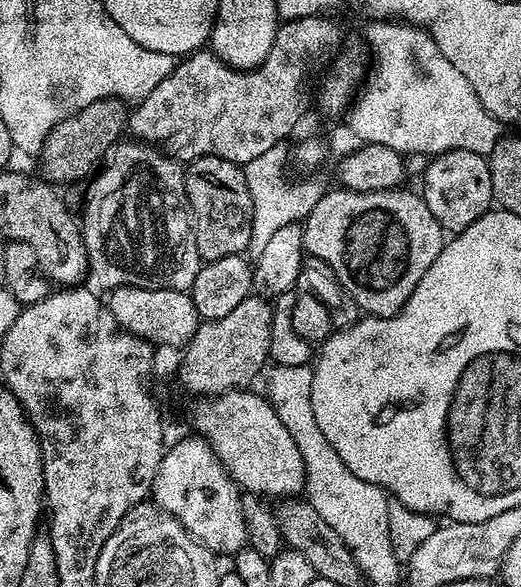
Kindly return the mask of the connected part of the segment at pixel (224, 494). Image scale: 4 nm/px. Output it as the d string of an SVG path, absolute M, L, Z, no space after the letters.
M198 435L190 436L164 452L150 496L170 517L181 521L203 548L215 555L234 555L247 545L247 528L239 502L241 490L210 445Z

